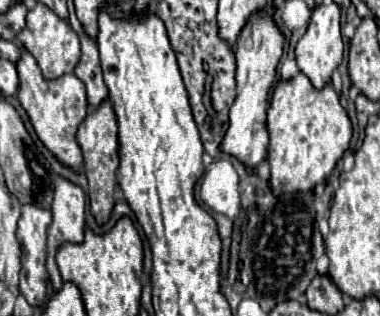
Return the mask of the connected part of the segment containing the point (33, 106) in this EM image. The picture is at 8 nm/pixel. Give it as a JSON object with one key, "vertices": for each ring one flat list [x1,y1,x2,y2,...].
{"vertices":[[22,49,22,57,16,67,18,67,18,77,20,77,18,101,20,101,22,109,28,113,38,139,48,147,48,151,54,153,54,157,62,165,70,167,76,173,82,173,82,153,76,143,76,131,88,115,84,83,74,73,62,75,60,79,54,79,54,81,46,81,42,77,40,67,36,65,34,57,24,49]]}

